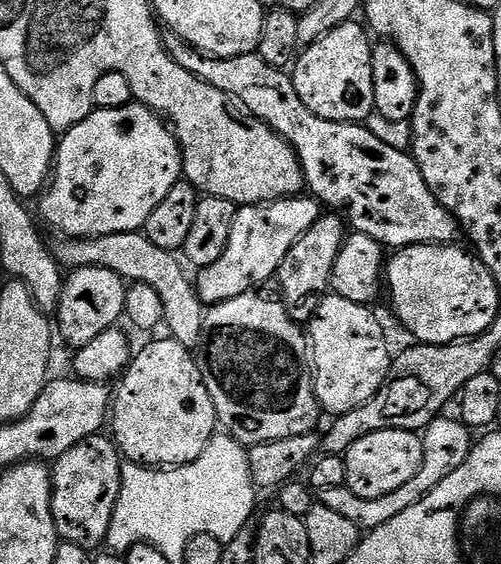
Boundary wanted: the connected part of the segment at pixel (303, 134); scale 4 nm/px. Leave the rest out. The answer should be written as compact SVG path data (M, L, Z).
M167 34L164 42L166 51L180 65L180 69L188 69L196 77L203 79L208 85L228 93L235 103L241 105L249 114L264 121L276 132L296 153L302 171L306 175L305 190L322 204L323 208L337 213L353 230L360 235L372 237L384 249L401 249L416 245L436 245L445 247L459 242L460 228L456 217L436 201L436 197L428 189L424 181L424 173L416 165L413 154L392 149L392 145L384 145L376 133L372 133L360 123L341 123L328 121L324 117L316 117L294 88L293 78L285 70L268 65L256 53L241 55L231 59L214 59L211 55L203 55L188 41L179 35Z

